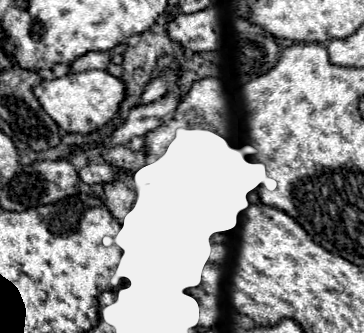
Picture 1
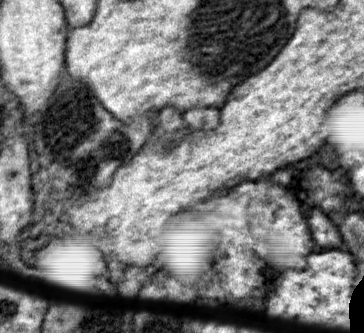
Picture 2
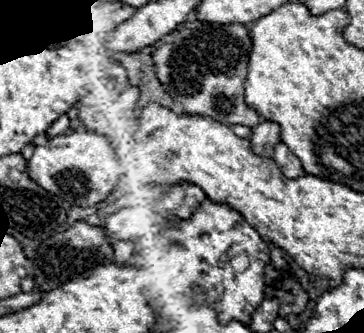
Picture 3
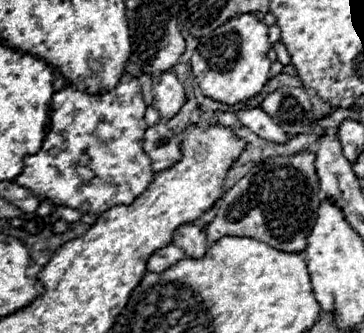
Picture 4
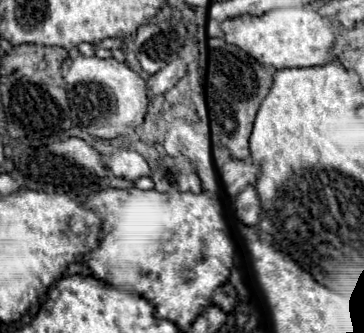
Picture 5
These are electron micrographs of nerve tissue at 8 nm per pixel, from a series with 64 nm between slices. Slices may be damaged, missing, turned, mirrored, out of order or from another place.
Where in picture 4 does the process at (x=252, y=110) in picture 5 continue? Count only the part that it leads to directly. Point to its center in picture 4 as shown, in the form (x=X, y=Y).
(x=277, y=202)

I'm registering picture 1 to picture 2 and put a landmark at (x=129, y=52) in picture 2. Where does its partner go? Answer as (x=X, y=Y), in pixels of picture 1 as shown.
(x=298, y=105)

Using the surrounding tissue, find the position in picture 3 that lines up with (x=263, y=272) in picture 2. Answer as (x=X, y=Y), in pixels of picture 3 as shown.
(x=194, y=288)

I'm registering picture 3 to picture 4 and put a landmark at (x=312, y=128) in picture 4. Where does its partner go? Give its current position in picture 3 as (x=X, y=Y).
(x=117, y=55)

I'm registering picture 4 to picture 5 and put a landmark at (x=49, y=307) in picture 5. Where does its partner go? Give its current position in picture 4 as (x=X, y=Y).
(x=14, y=57)

